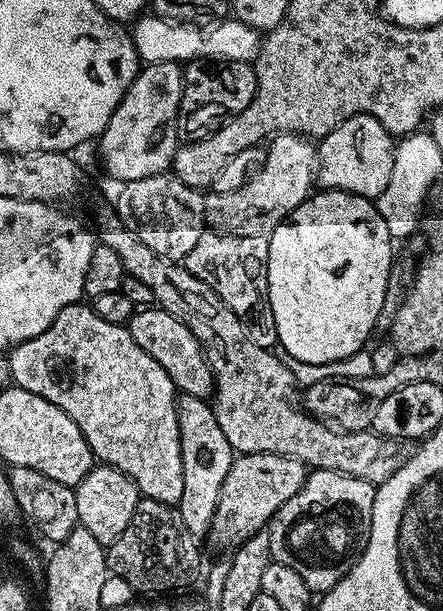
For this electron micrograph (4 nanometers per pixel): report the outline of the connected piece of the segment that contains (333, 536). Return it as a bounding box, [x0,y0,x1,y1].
[268,469,375,594]

